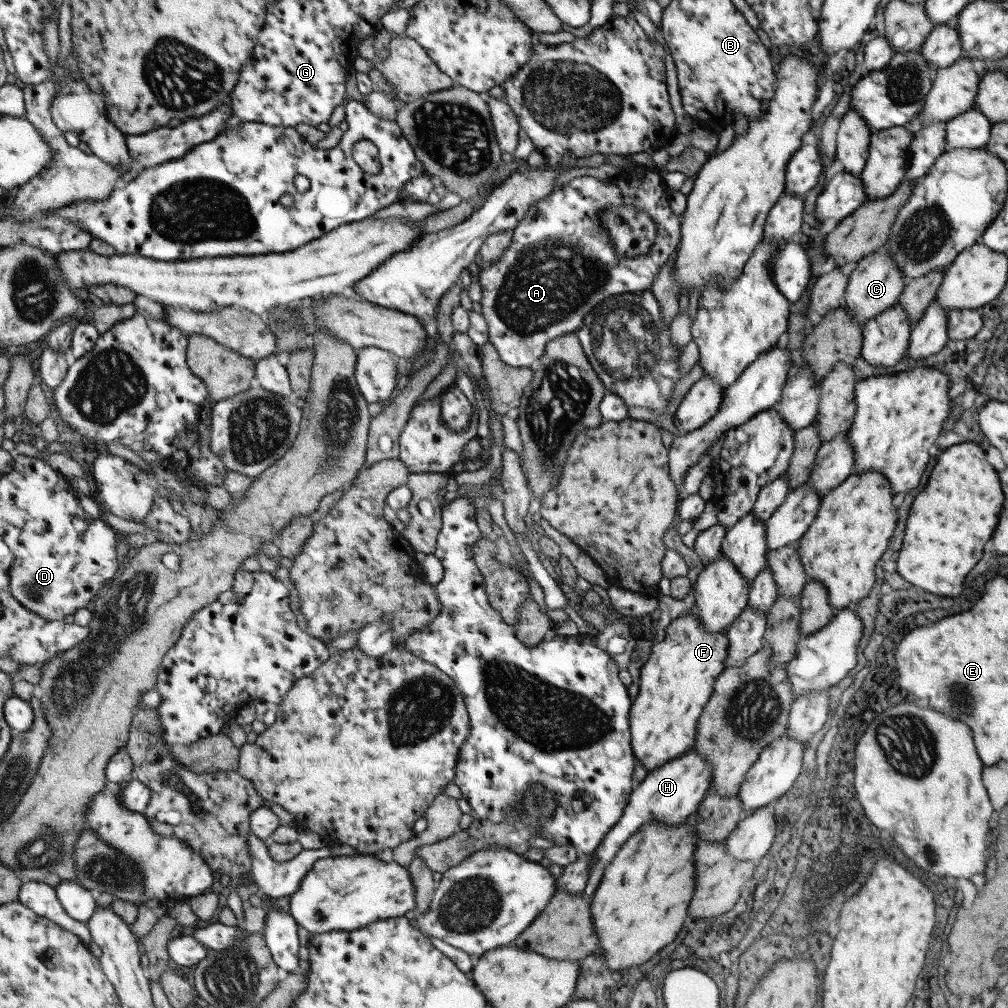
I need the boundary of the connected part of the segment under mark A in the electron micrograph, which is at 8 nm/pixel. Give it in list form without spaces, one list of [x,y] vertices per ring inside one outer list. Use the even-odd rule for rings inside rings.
[[[638,171],[631,175],[629,183],[605,182],[585,175],[575,177],[547,196],[533,201],[512,230],[512,237],[501,256],[477,272],[481,287],[480,314],[486,322],[488,341],[494,346],[499,360],[517,368],[532,366],[543,355],[547,342],[573,333],[581,326],[583,317],[608,296],[649,290],[658,270],[672,256],[680,237],[681,219],[669,208],[674,197],[676,195],[665,187],[656,172]],[[611,207],[633,207],[653,219],[653,244],[644,255],[616,255],[607,229],[599,224],[599,213],[605,213]]]

